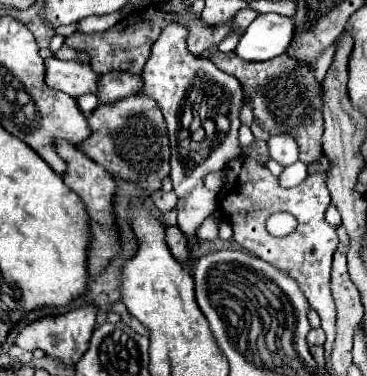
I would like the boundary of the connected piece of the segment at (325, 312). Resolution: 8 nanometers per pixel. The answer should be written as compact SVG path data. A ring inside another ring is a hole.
M257 141L255 143L255 157L241 155L235 161L229 161L223 169L223 193L219 193L219 211L223 217L227 217L233 223L233 239L239 243L239 247L247 249L249 253L255 253L263 261L275 265L277 269L283 269L291 279L297 281L303 295L309 299L309 305L319 313L321 327L327 333L325 341L325 357L331 359L331 345L335 339L335 303L331 297L331 261L333 253L337 249L337 233L335 227L325 221L325 211L331 203L329 189L325 185L325 173L313 173L309 175L299 187L283 189L279 187L277 177L273 177L265 163L267 163L267 143ZM279 211L287 211L293 217L297 217L299 225L297 229L287 237L271 237L265 229L265 221Z

